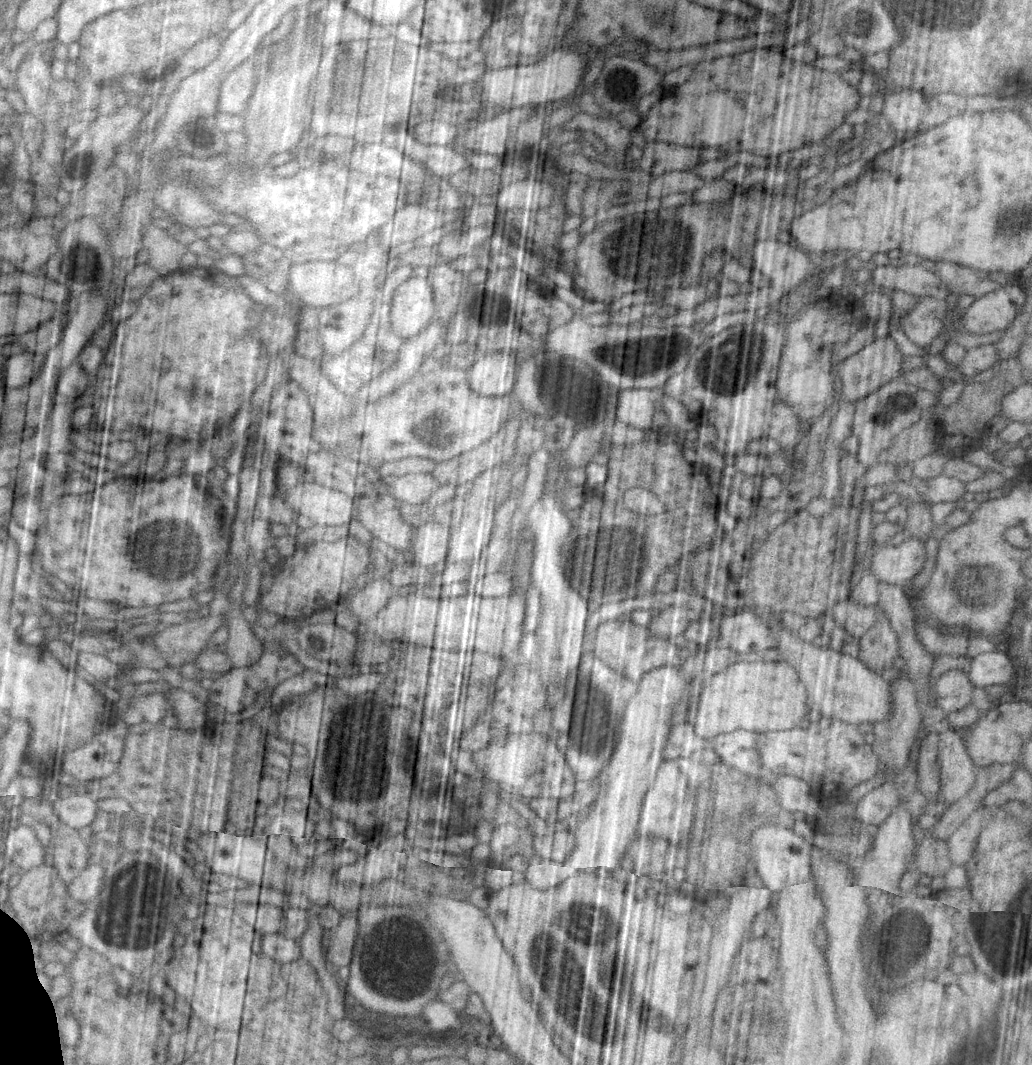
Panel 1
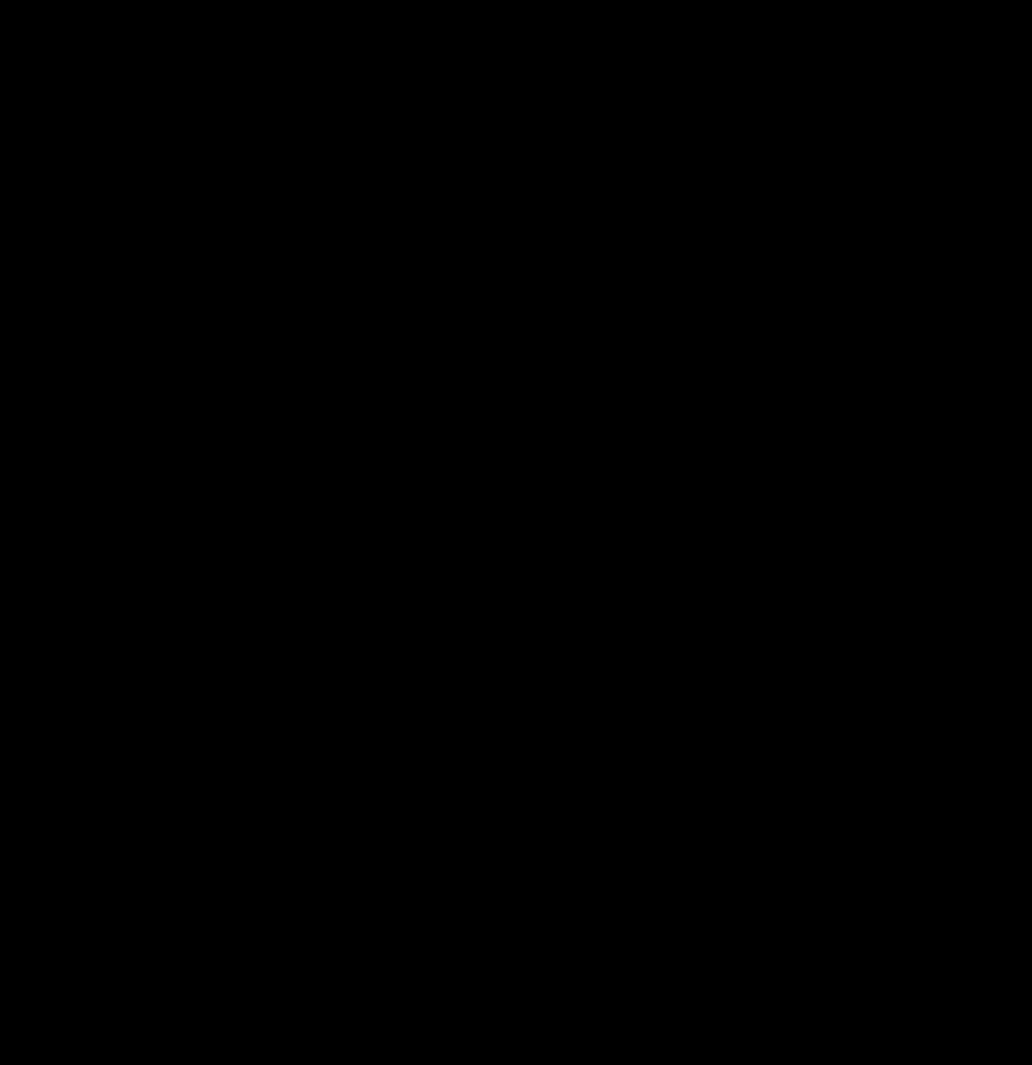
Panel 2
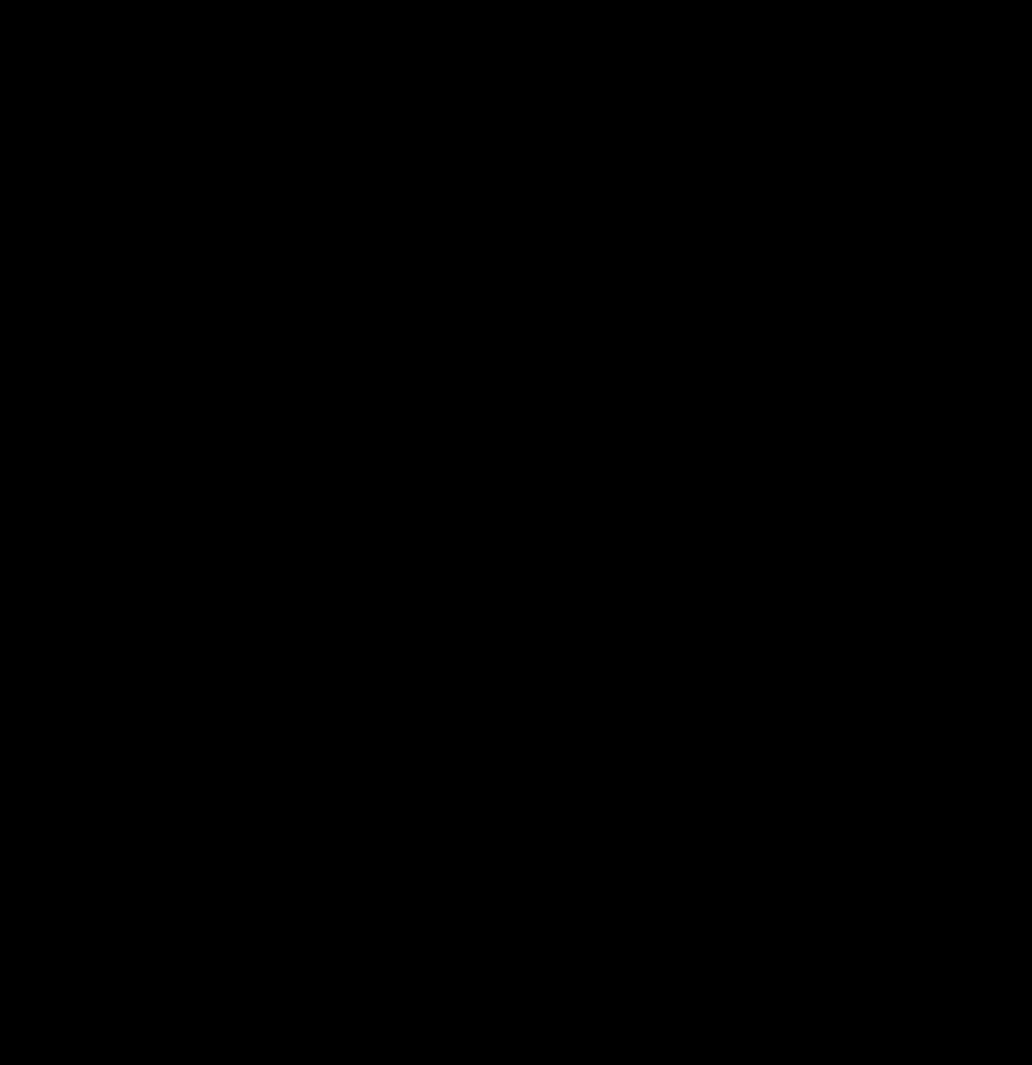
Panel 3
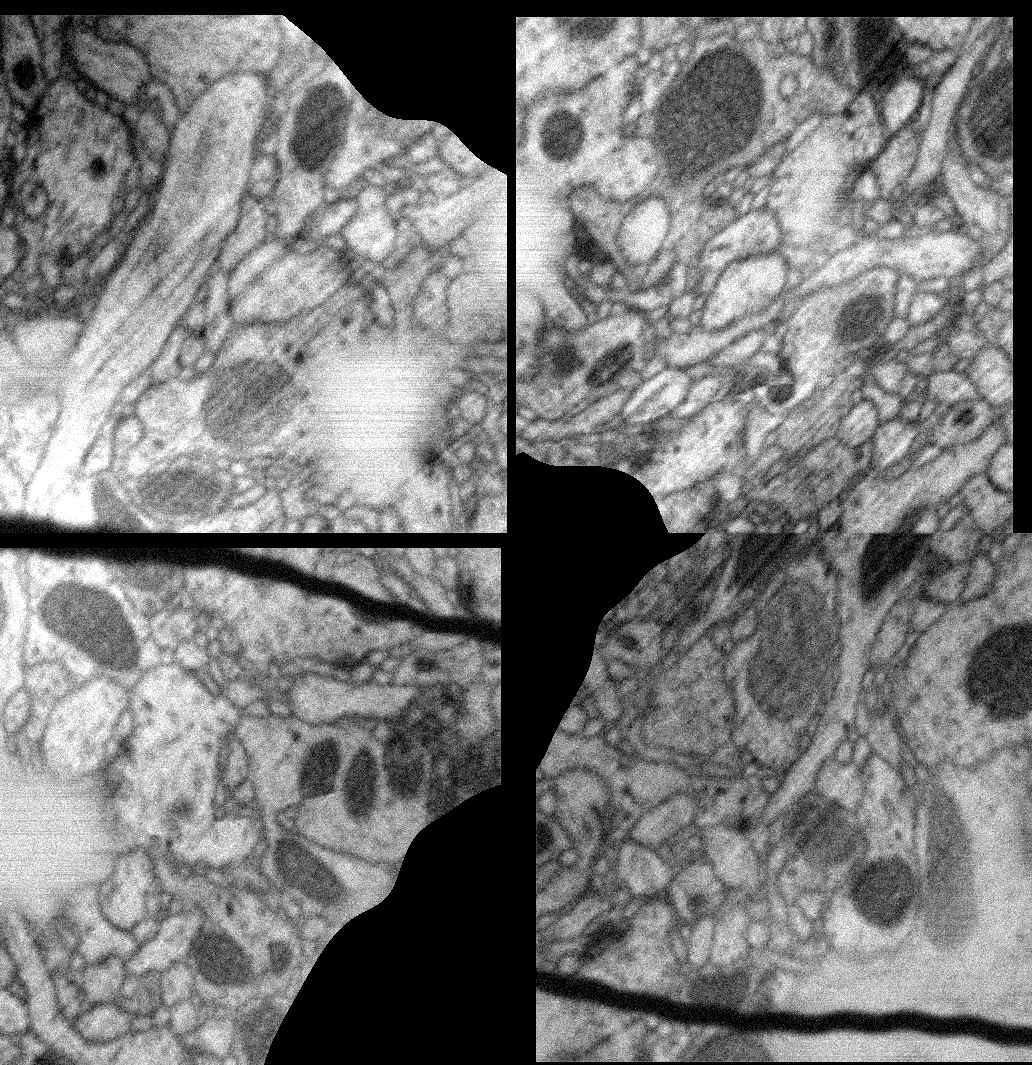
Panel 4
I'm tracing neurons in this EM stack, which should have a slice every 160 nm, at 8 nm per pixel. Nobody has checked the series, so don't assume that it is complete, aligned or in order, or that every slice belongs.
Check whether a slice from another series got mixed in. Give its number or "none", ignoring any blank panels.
none

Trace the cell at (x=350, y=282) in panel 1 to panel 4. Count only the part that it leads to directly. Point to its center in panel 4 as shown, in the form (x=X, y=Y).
(x=842, y=786)

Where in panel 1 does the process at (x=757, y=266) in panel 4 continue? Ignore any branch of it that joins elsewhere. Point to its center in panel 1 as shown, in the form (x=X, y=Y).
(x=880, y=360)

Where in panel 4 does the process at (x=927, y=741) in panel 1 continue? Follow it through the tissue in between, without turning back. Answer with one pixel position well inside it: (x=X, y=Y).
(x=140, y=993)

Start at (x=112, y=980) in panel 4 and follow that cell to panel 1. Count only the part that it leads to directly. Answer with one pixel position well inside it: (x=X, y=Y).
(x=955, y=772)

